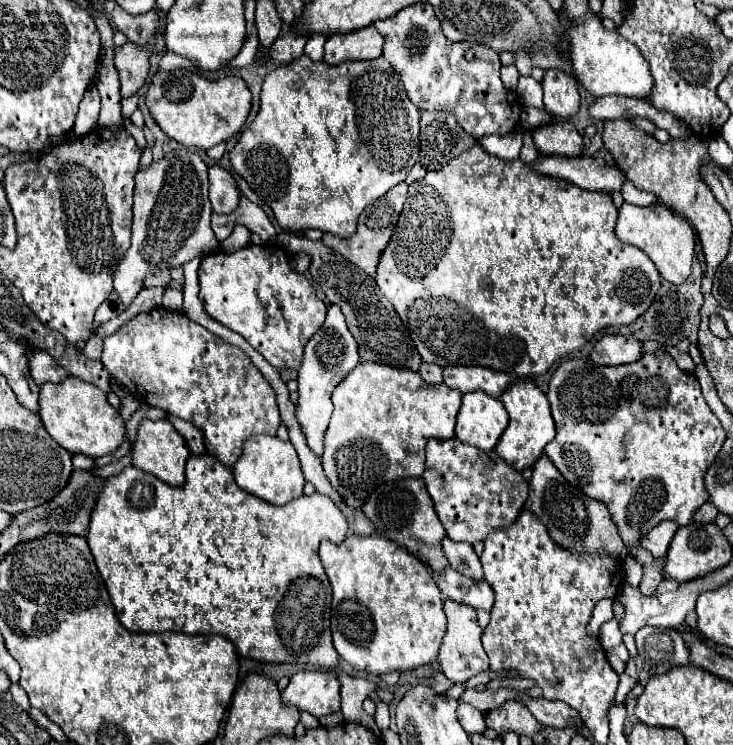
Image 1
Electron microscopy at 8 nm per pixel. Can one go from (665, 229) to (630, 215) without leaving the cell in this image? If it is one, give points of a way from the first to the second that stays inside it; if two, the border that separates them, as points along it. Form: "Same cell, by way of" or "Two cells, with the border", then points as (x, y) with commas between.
Same cell, by way of (648, 229)

